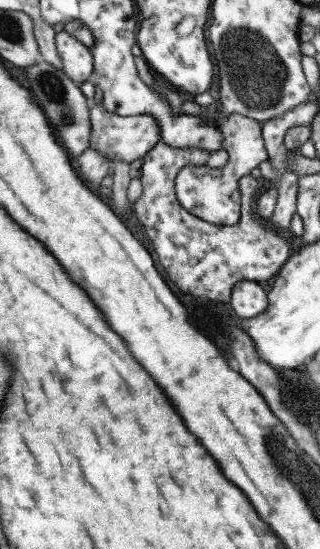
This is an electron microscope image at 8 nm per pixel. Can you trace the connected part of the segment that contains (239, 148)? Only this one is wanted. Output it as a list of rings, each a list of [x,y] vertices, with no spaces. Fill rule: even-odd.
[[[217,116],[208,122],[221,134],[221,149],[227,152],[228,159],[220,167],[207,165],[187,165],[174,178],[174,192],[178,204],[189,214],[209,224],[231,226],[240,217],[238,180],[247,176],[259,163],[268,160],[260,134],[260,124],[245,116],[232,116],[222,119]]]

